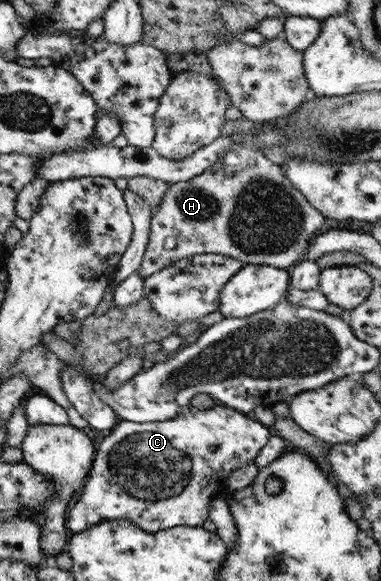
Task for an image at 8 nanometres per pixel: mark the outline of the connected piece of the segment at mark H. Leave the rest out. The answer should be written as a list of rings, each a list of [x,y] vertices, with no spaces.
[[[240,146],[240,151],[225,152],[222,157],[216,160],[216,163],[210,165],[208,171],[200,173],[189,179],[188,181],[171,183],[166,188],[161,202],[157,205],[157,208],[151,214],[149,219],[149,232],[147,235],[147,244],[140,262],[137,267],[139,276],[147,278],[149,275],[156,273],[159,269],[172,265],[175,261],[184,257],[190,257],[191,255],[198,255],[200,253],[217,253],[220,255],[227,255],[233,257],[243,264],[266,264],[278,269],[289,270],[296,262],[299,261],[300,255],[304,253],[307,247],[307,241],[310,237],[320,234],[322,231],[322,223],[324,223],[323,215],[314,207],[312,207],[303,195],[285,178],[283,169],[271,163],[261,151],[243,150]]]

